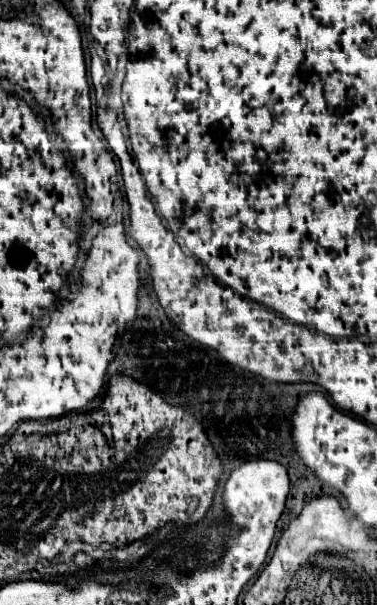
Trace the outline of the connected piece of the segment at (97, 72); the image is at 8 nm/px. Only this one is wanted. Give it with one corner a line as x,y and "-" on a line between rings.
100,59
92,61
92,81
94,81
96,91
104,91
104,87
102,87
102,83
104,83
104,63

